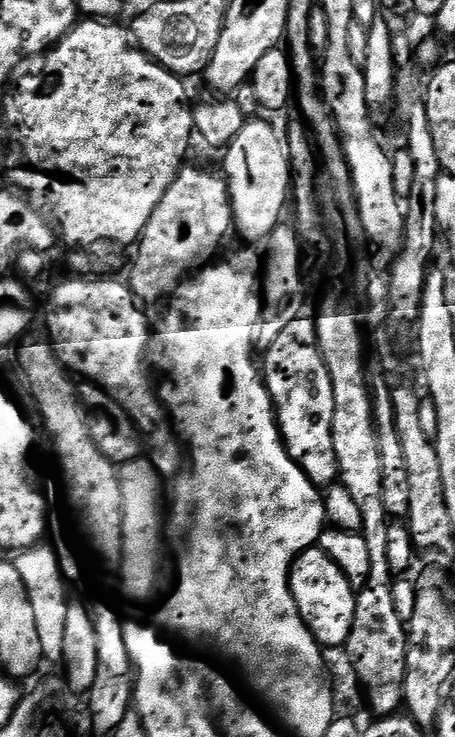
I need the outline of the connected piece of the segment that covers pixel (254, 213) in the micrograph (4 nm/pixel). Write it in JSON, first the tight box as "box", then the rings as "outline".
{"box":[223,119,292,241],"outline":[[[249,119],[238,130],[238,138],[230,142],[224,156],[223,173],[232,191],[232,218],[235,231],[248,240],[267,241],[285,219],[284,207],[292,196],[292,163],[287,135],[268,120]]]}

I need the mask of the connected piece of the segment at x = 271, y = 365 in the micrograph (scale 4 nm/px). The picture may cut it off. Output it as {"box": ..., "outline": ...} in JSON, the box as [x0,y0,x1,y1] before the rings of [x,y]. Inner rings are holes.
{"box":[262,314,338,486],"outline":[[[304,314],[297,317],[281,333],[278,333],[275,343],[267,345],[266,351],[268,353],[264,356],[264,364],[262,360],[262,372],[274,397],[279,419],[282,421],[282,435],[287,443],[288,451],[292,453],[296,463],[312,477],[313,484],[317,486],[331,485],[338,476],[338,463],[334,448],[336,402],[334,382],[330,378],[330,370],[326,366],[324,356],[317,343],[315,319]]]}

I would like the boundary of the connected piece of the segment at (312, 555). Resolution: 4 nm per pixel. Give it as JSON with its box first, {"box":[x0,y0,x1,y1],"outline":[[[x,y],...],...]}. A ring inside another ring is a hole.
{"box":[292,546,357,649],"outline":[[[318,546],[308,548],[292,563],[292,597],[294,602],[298,602],[298,610],[306,622],[306,626],[314,634],[316,643],[325,649],[343,649],[347,645],[350,638],[350,630],[354,626],[356,594],[357,589],[346,578],[346,574],[341,570],[338,562]]]}

